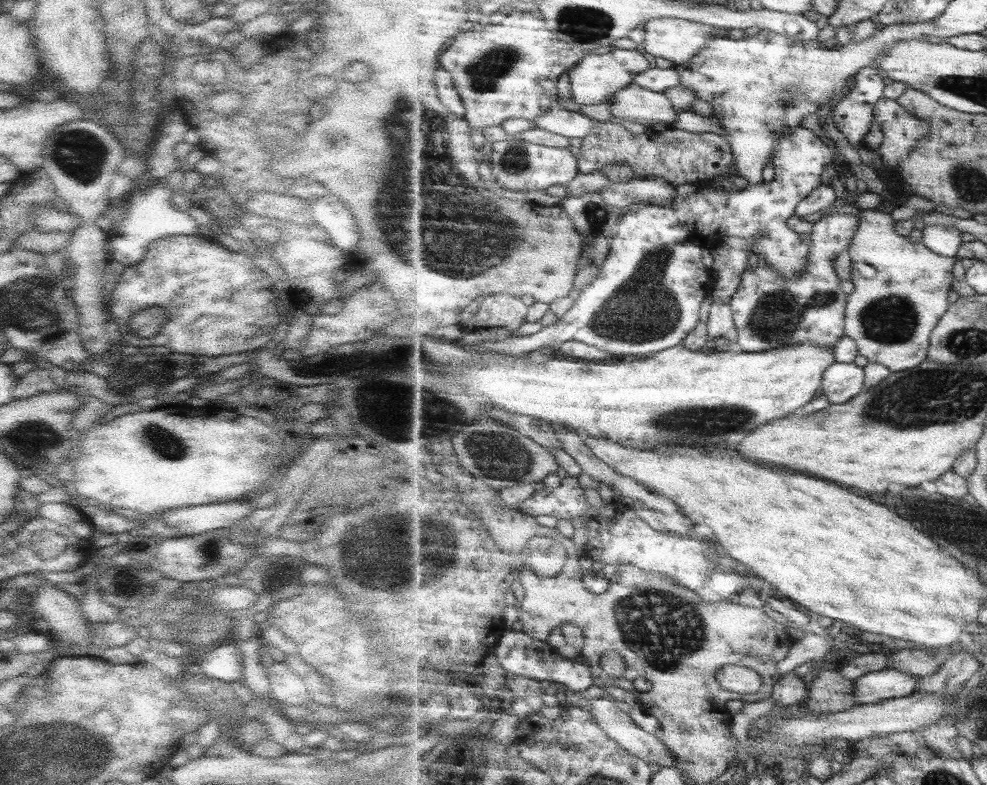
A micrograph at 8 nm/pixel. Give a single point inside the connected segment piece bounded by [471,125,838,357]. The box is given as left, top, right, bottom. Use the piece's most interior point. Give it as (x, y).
(647, 299)

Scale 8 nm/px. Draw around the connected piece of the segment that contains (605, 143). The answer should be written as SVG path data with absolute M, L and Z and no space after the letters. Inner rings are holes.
M613 118L609 121L595 121L590 133L582 139L578 165L581 173L602 170L605 165L615 163L628 165L635 173L635 179L661 178L674 187L695 184L700 180L727 177L735 165L732 146L720 134L705 132L697 134L668 127L664 131L633 134Z

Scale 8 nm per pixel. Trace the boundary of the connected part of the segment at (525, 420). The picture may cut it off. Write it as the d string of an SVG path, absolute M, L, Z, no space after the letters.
M497 408L489 410L489 417L528 436L541 446L562 448L555 426L549 421L533 418L533 416L523 416L523 414L511 414L507 410L497 410Z

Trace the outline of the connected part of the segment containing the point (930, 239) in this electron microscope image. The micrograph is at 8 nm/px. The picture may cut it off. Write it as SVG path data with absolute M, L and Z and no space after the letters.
M929 225L922 229L922 242L937 254L958 257L964 247L962 230L958 226Z

